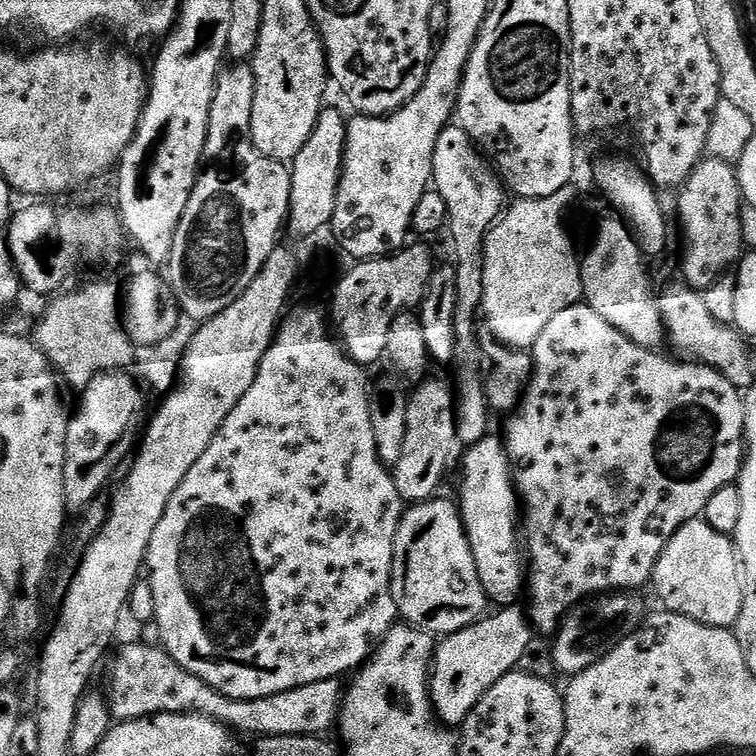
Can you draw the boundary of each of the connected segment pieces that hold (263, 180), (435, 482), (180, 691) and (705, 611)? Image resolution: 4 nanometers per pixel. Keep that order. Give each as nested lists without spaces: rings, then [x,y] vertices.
[[[244,62],[225,67],[216,79],[216,93],[210,106],[210,126],[206,130],[204,165],[196,177],[190,202],[186,202],[184,220],[178,222],[172,256],[166,265],[166,284],[181,313],[199,322],[222,314],[226,306],[238,302],[238,298],[246,294],[246,286],[258,278],[262,266],[266,266],[270,254],[281,243],[280,231],[283,233],[286,228],[292,174],[287,163],[266,158],[266,154],[254,146],[250,118],[254,110],[255,85],[251,67]]]
[[[425,378],[411,389],[406,406],[406,439],[402,455],[391,469],[398,494],[409,505],[423,504],[433,499],[448,472],[452,451],[458,448],[456,434],[456,398],[451,383]]]
[[[143,642],[128,644],[122,647],[110,668],[108,678],[108,701],[115,721],[140,720],[146,716],[156,716],[158,713],[195,712],[198,716],[205,716],[217,720],[233,733],[249,732],[252,738],[266,736],[319,736],[323,737],[328,731],[337,727],[340,709],[344,707],[345,685],[339,679],[310,682],[310,686],[298,686],[294,690],[286,690],[282,694],[270,694],[270,698],[254,698],[253,700],[239,700],[223,696],[214,686],[202,682],[190,670],[178,666],[171,655],[161,647],[149,646]]]
[[[703,518],[686,522],[674,534],[674,538],[670,538],[666,550],[662,550],[662,558],[658,558],[658,566],[654,566],[650,584],[656,587],[656,596],[667,611],[711,628],[731,629],[742,614],[744,578],[733,537],[714,530],[714,526],[710,526]]]

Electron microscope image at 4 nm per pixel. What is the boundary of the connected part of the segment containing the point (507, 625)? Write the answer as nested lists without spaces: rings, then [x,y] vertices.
[[[523,607],[501,608],[495,614],[485,615],[469,628],[445,636],[435,645],[430,669],[432,707],[445,725],[463,725],[480,699],[493,691],[503,676],[517,671],[516,663],[532,644],[534,629]]]

